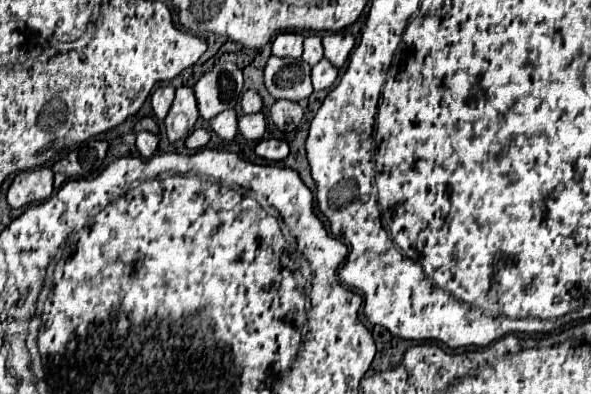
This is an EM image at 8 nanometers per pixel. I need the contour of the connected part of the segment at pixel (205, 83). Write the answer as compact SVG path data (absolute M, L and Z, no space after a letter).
M235 64L213 66L193 86L199 114L205 120L215 118L219 112L235 108L243 92L243 72Z

